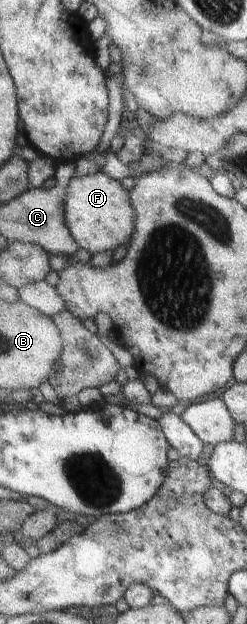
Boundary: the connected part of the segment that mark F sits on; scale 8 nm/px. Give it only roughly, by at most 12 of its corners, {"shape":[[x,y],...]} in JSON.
{"shape":[[100,170],[69,181],[66,221],[92,255],[129,247],[130,192]]}

